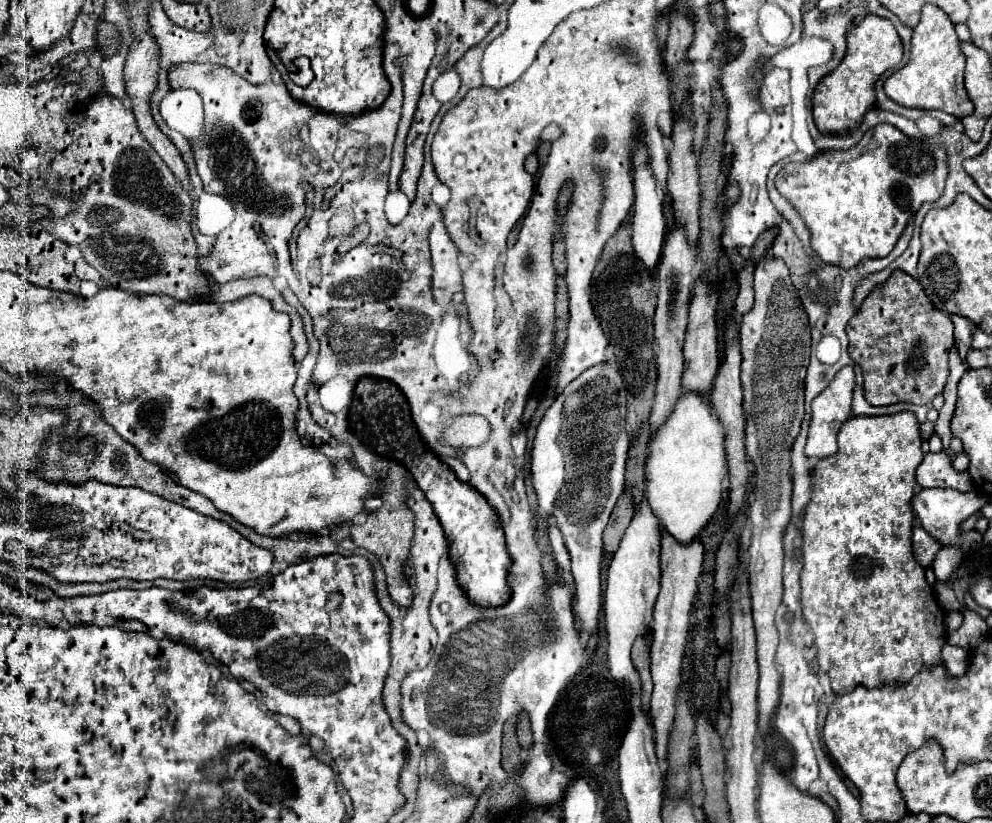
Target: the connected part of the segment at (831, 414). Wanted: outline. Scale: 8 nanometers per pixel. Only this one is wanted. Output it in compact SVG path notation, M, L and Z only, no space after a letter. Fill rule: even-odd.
M844 366L836 378L828 384L828 388L824 392L820 392L814 402L812 402L812 422L810 422L810 434L808 434L808 444L806 444L806 456L818 456L818 458L826 458L838 452L838 444L836 444L836 434L840 430L840 426L852 416L852 394L854 394L854 386L856 386L856 378L854 378L854 368L852 366Z

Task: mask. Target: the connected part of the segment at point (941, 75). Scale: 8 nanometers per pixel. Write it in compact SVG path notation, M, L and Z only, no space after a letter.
M926 4L922 8L920 24L914 28L910 60L904 68L894 72L886 80L884 90L894 102L902 106L922 110L936 108L956 118L964 118L974 112L974 104L970 102L964 88L964 64L966 58L960 50L960 40L954 32L954 24L940 8L936 8L934 4Z

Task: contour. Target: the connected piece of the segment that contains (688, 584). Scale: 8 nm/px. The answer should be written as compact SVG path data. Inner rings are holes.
M664 532L662 536L662 554L660 554L660 568L662 568L662 588L654 606L654 622L652 622L652 646L650 646L650 674L654 682L654 690L650 696L650 714L654 726L654 742L656 742L656 756L658 760L668 758L668 738L674 728L676 716L676 698L682 688L682 658L684 646L690 632L690 614L698 590L698 578L702 572L704 548L700 540L692 546L680 546L670 534Z

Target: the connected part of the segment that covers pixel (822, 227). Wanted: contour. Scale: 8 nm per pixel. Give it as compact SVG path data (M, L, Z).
M880 124L864 134L850 150L826 150L808 162L794 164L794 174L776 176L778 192L800 212L812 232L812 248L826 264L852 268L866 258L882 258L896 246L908 220L926 202L936 202L944 194L948 178L948 152L928 140L908 138L890 124Z

